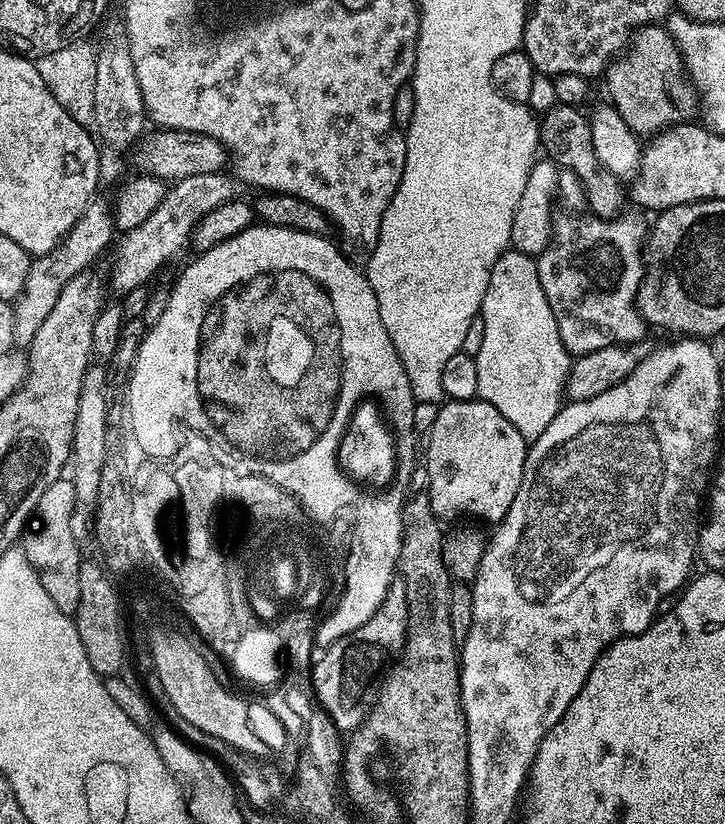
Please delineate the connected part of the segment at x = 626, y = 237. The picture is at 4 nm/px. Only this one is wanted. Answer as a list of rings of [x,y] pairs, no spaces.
[[[588,214],[580,216],[577,220],[557,219],[554,224],[552,241],[542,250],[540,255],[535,257],[538,266],[538,282],[542,282],[542,290],[546,294],[546,302],[550,302],[550,310],[554,310],[554,322],[558,322],[558,334],[562,334],[562,342],[566,350],[573,356],[582,356],[585,352],[593,352],[600,347],[608,347],[611,344],[630,344],[645,339],[644,331],[646,325],[636,310],[636,291],[640,280],[644,276],[644,265],[642,263],[642,240],[636,237],[636,228],[632,224],[620,224],[619,219],[599,220],[598,217]]]

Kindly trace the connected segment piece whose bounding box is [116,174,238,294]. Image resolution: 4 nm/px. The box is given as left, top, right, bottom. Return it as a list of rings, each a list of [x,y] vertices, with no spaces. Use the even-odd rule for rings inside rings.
[[[217,174],[215,176],[195,176],[175,181],[165,191],[162,202],[158,202],[158,210],[142,222],[134,230],[123,233],[120,244],[120,269],[116,272],[116,284],[121,293],[127,293],[140,285],[147,285],[151,276],[167,262],[171,256],[176,256],[192,239],[192,231],[210,214],[210,210],[218,210],[222,202],[237,199],[237,181],[231,175]]]

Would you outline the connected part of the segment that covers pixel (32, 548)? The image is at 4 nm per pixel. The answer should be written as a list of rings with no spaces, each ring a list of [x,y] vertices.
[[[61,478],[46,486],[46,494],[38,498],[35,512],[28,517],[27,525],[22,533],[22,547],[29,562],[35,565],[40,573],[42,586],[46,586],[46,594],[54,601],[54,606],[62,610],[62,614],[75,617],[80,605],[78,592],[78,574],[82,553],[78,545],[78,537],[70,530],[70,518],[74,514],[74,486],[71,479]]]

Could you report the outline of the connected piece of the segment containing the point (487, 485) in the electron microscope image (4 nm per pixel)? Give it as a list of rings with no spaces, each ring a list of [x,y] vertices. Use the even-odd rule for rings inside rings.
[[[448,400],[436,411],[426,448],[426,493],[432,512],[444,522],[468,514],[500,523],[522,482],[527,440],[488,400]]]

